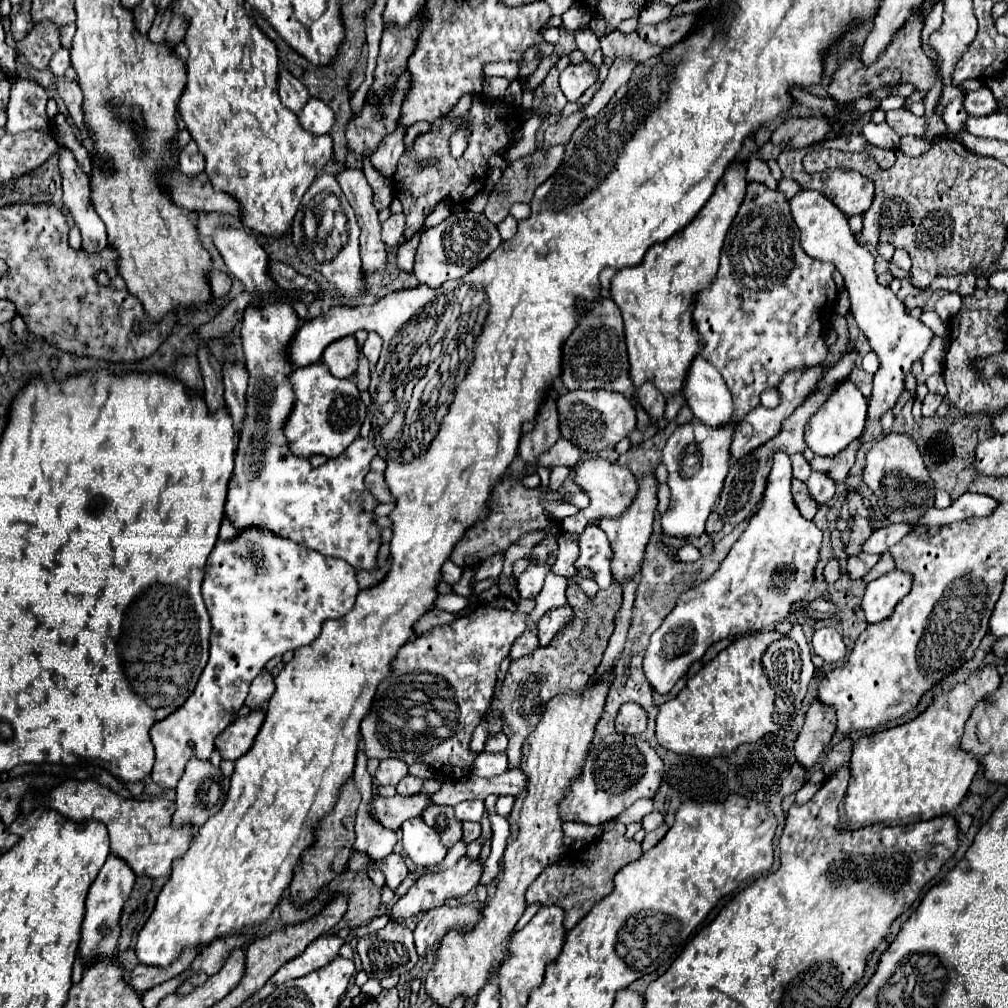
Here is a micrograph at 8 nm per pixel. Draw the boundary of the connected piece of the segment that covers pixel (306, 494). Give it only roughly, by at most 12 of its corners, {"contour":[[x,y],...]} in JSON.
{"contour":[[217,230],[245,290],[247,416],[225,512],[377,568],[371,440],[311,468],[279,424],[299,326],[257,238]]}

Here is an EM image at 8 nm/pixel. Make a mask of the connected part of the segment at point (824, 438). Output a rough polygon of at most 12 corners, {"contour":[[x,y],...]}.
{"contour":[[847,378],[807,422],[807,446],[835,456],[865,430],[867,398]]}

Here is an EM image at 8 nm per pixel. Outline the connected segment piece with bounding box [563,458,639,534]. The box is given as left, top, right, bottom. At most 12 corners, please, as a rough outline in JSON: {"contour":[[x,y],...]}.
{"contour":[[583,460],[575,482],[591,498],[565,532],[619,518],[639,488],[625,466]]}

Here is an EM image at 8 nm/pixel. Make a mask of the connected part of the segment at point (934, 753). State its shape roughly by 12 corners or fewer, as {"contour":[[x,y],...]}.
{"contour":[[993,664],[915,720],[855,740],[843,826],[949,814]]}

